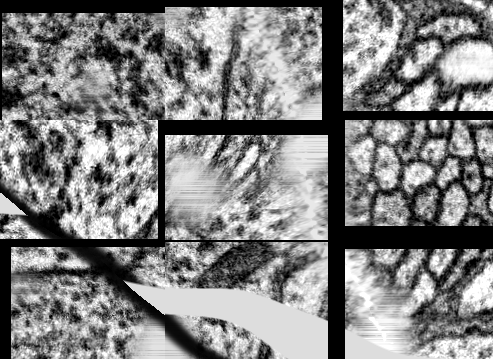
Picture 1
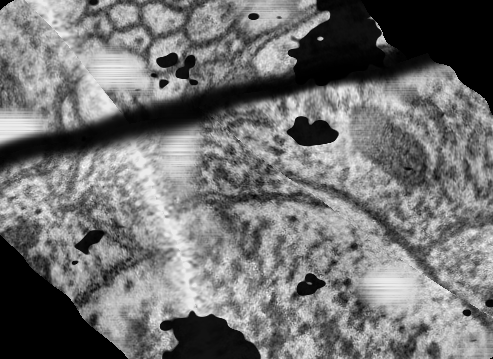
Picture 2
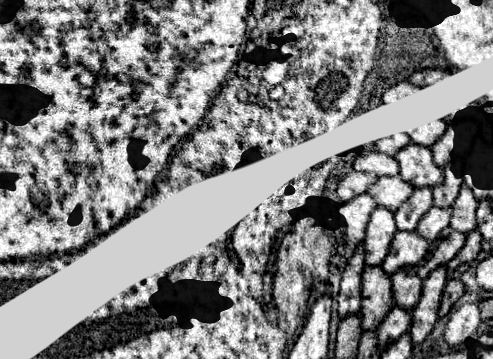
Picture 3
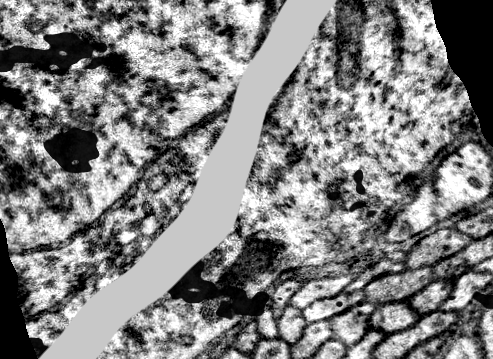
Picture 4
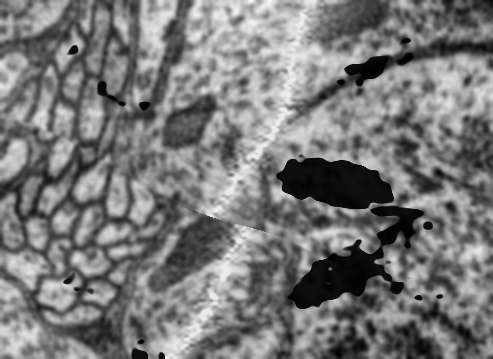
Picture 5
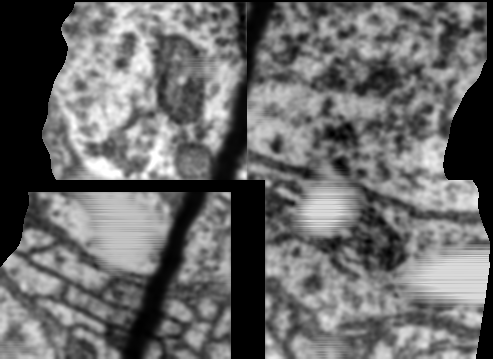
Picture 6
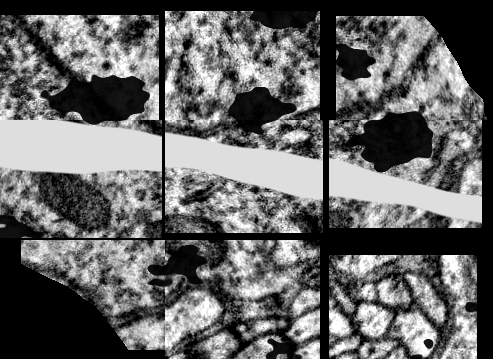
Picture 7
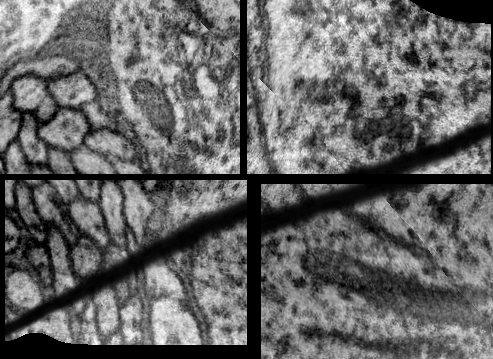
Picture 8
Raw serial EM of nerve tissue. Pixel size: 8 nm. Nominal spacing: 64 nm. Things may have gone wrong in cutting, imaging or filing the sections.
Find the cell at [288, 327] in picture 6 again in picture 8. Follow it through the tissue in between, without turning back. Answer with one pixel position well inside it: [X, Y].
[97, 118]

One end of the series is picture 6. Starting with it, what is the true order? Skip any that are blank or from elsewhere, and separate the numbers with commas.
6, 1, 7, 2, 5, 4, 8, 3

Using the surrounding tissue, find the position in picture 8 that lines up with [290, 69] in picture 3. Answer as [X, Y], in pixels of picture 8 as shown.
[192, 81]

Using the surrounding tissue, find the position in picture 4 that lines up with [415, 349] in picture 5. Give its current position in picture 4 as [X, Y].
[3, 101]

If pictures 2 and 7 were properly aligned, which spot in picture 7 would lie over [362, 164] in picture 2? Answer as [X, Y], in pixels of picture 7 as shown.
[98, 181]

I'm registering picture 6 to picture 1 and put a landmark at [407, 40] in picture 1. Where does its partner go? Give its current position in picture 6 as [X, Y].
[322, 340]

